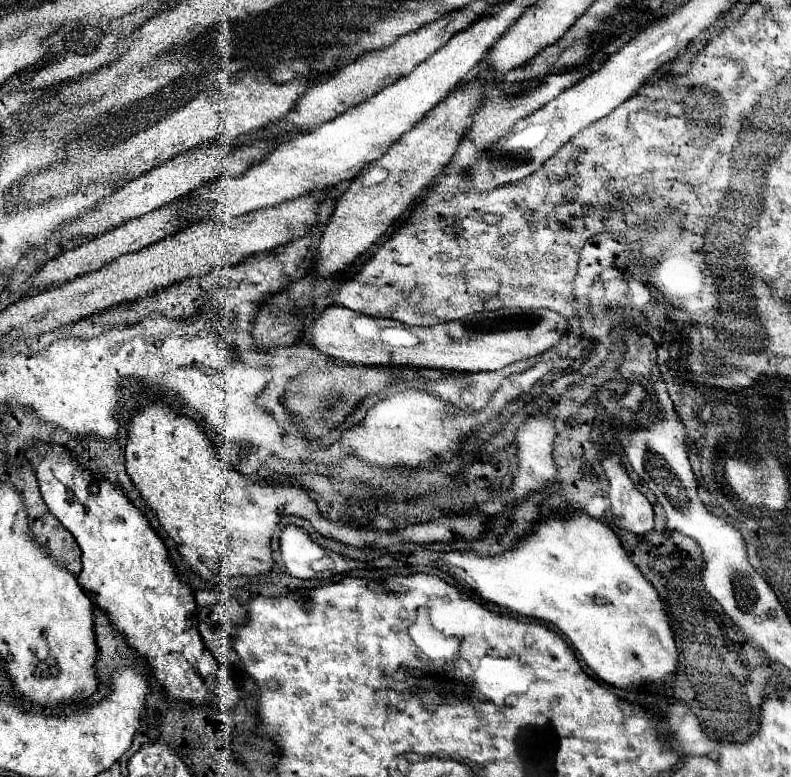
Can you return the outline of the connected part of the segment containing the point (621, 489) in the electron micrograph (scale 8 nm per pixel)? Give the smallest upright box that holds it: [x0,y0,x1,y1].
[601,452,655,536]

